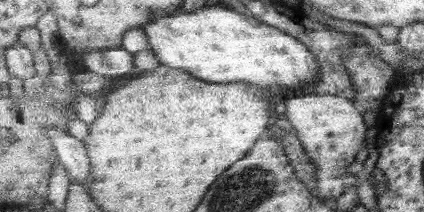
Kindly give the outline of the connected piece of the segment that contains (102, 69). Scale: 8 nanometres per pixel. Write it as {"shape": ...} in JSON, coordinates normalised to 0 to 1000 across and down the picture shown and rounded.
{"shape":[[[264,222],[250,241],[222,241],[203,259],[208,325],[236,354],[250,354],[255,373],[292,363],[325,335],[321,264],[292,222]]]}

